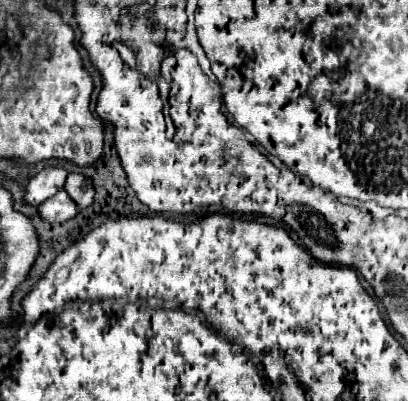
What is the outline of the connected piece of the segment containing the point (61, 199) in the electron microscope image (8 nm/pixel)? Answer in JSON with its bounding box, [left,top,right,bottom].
[38,190,78,222]

